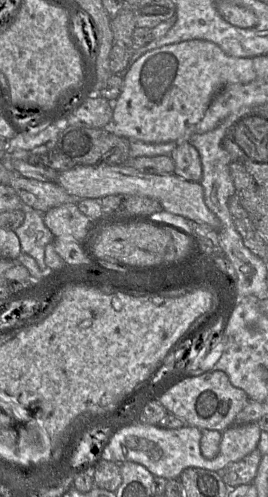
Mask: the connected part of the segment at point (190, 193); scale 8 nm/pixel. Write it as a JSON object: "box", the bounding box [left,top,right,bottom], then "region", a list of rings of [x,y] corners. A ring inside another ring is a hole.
{"box":[56,165,220,231],"region":[[[80,165],[59,172],[56,183],[78,199],[101,199],[108,195],[119,194],[148,197],[158,201],[163,210],[168,213],[182,216],[196,223],[207,224],[217,231],[220,229],[219,219],[205,204],[204,191],[200,182],[190,182],[174,174],[141,173],[127,165]]]}

